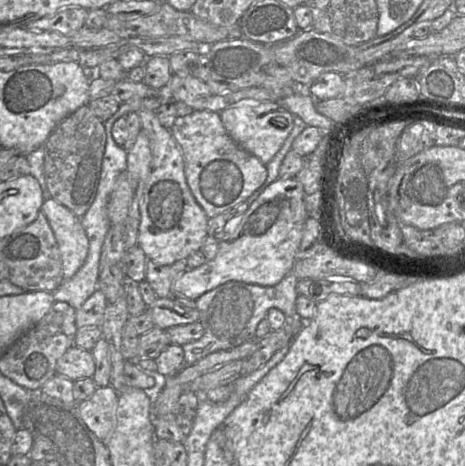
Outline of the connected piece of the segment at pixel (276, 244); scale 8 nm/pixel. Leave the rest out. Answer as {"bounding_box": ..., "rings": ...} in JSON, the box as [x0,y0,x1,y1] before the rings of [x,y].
{"bounding_box":[171,178,307,300],"rings":[[[278,178],[250,205],[235,231],[219,242],[216,256],[195,269],[185,271],[173,283],[171,292],[197,300],[204,293],[230,281],[259,286],[278,284],[293,270],[307,218],[301,184],[296,178]]]}

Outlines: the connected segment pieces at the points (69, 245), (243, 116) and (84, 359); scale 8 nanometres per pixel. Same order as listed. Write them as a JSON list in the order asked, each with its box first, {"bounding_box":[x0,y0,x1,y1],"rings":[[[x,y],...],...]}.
[{"bounding_box":[40,198,89,280],"rings":[[[52,198],[44,200],[40,213],[45,215],[53,230],[62,257],[63,277],[68,280],[82,267],[89,251],[89,240],[81,219]]]},{"bounding_box":[221,101,294,165],"rings":[[[248,101],[221,111],[221,121],[228,135],[241,148],[256,156],[265,165],[281,149],[293,128],[294,115],[283,105],[275,102]]]},{"bounding_box":[56,346,95,381],"rings":[[[73,346],[57,361],[56,372],[72,381],[92,378],[95,372],[95,361],[91,351]]]}]

